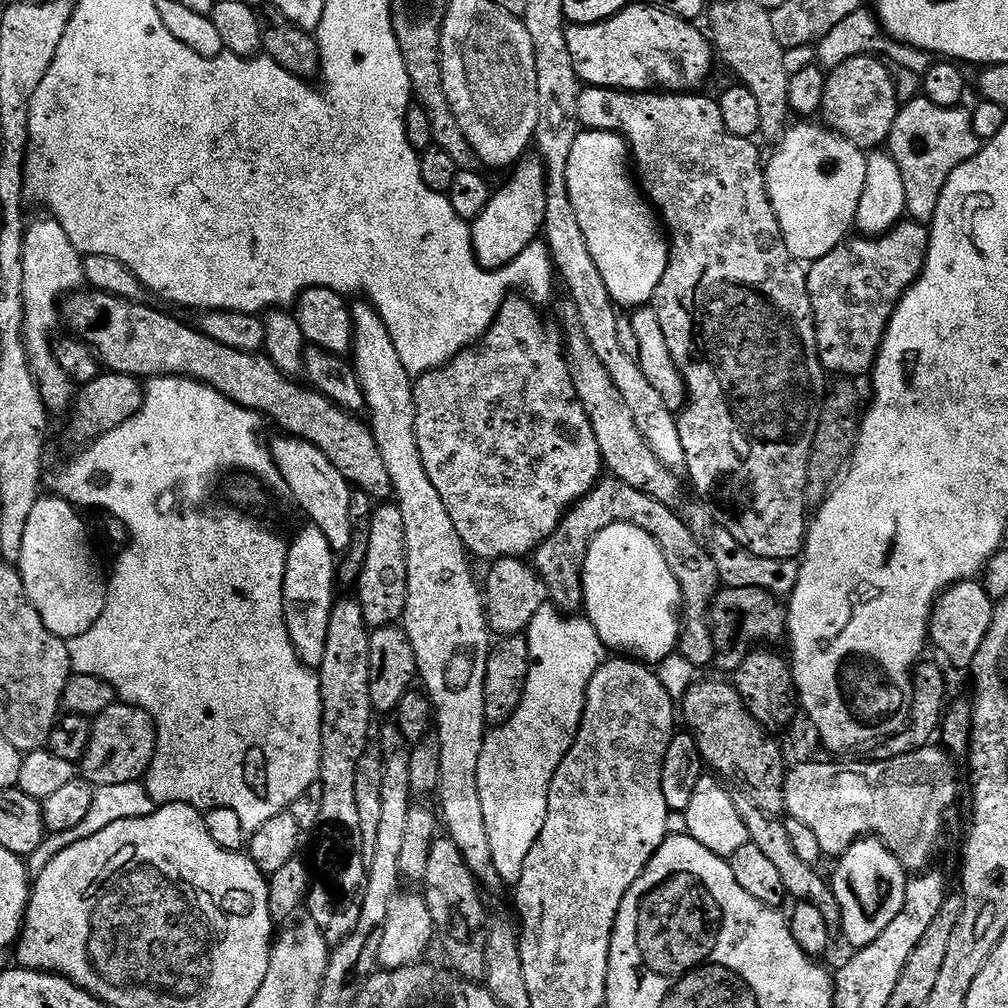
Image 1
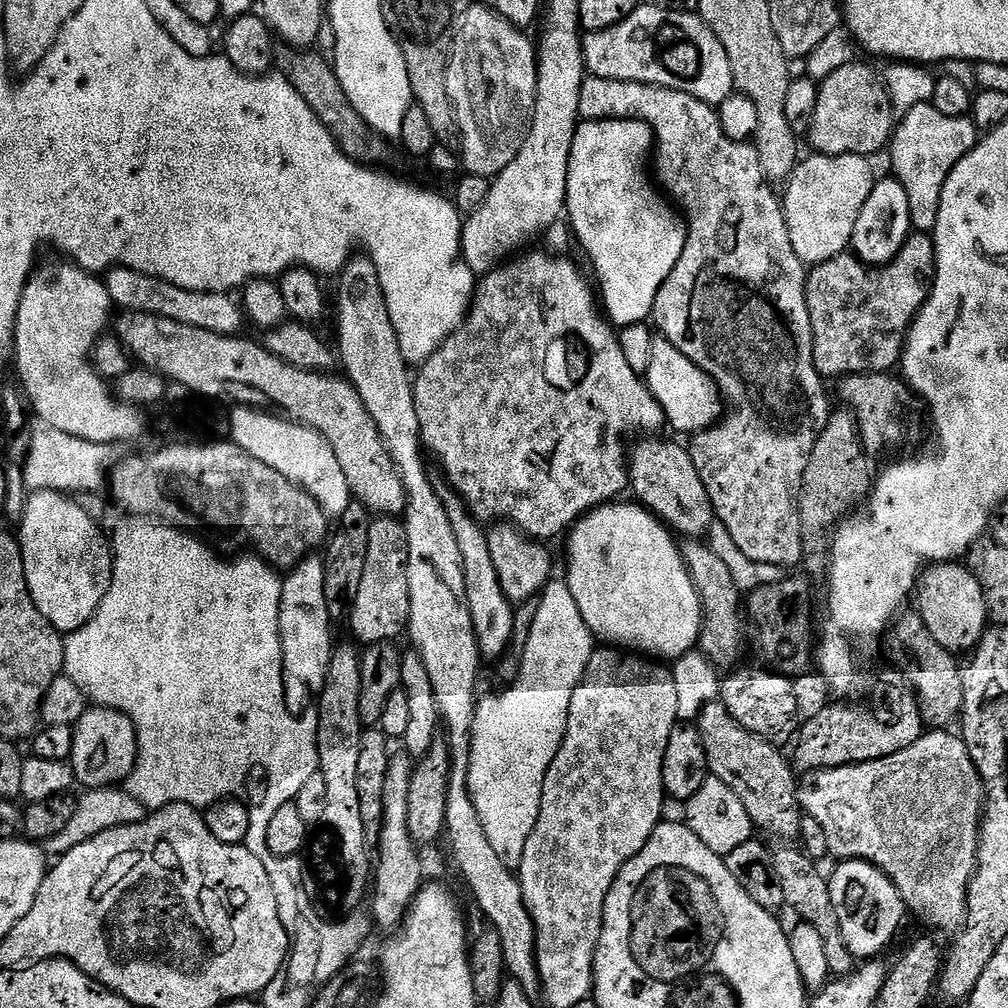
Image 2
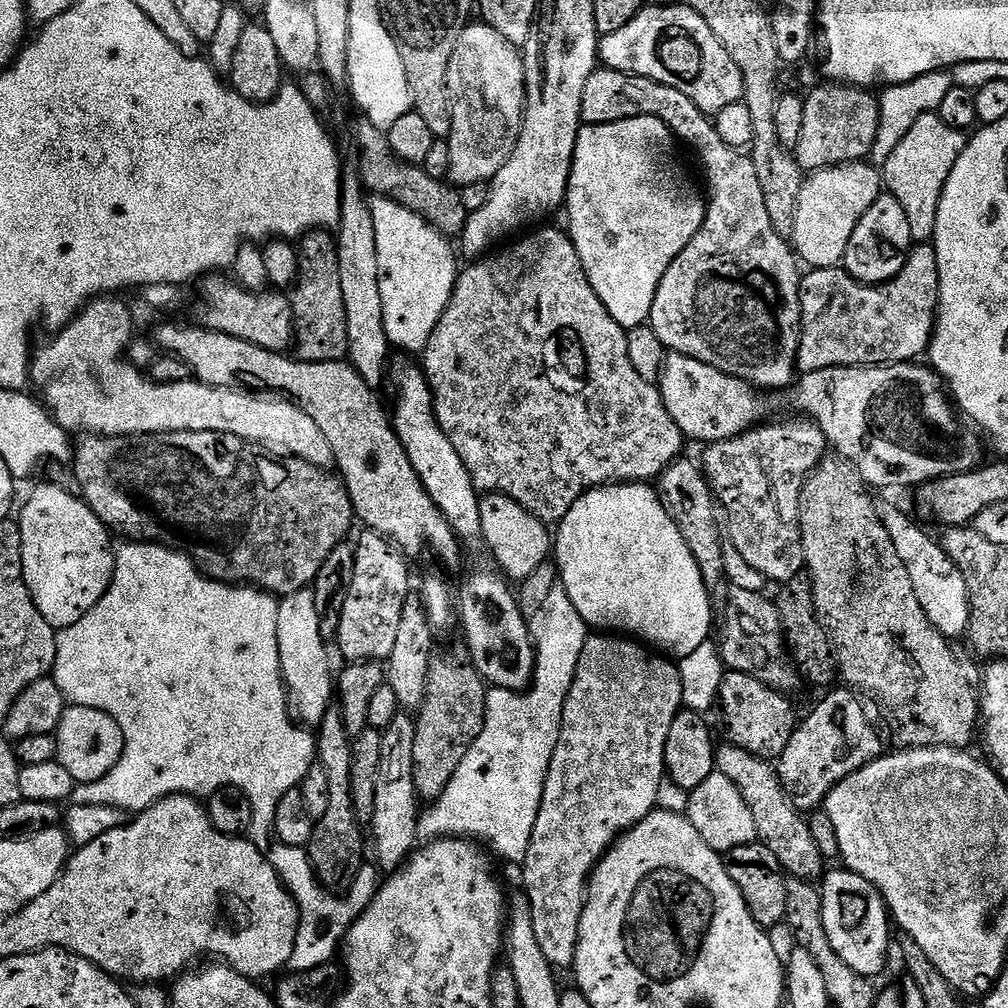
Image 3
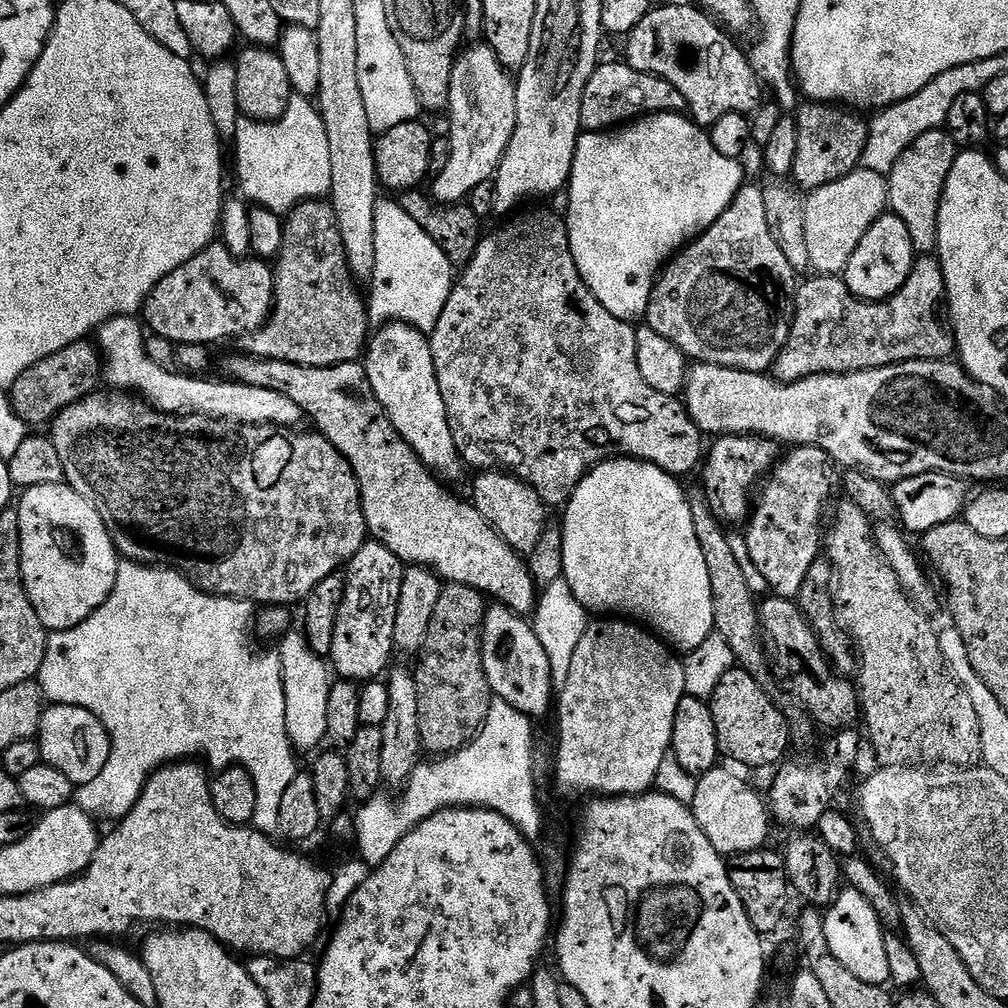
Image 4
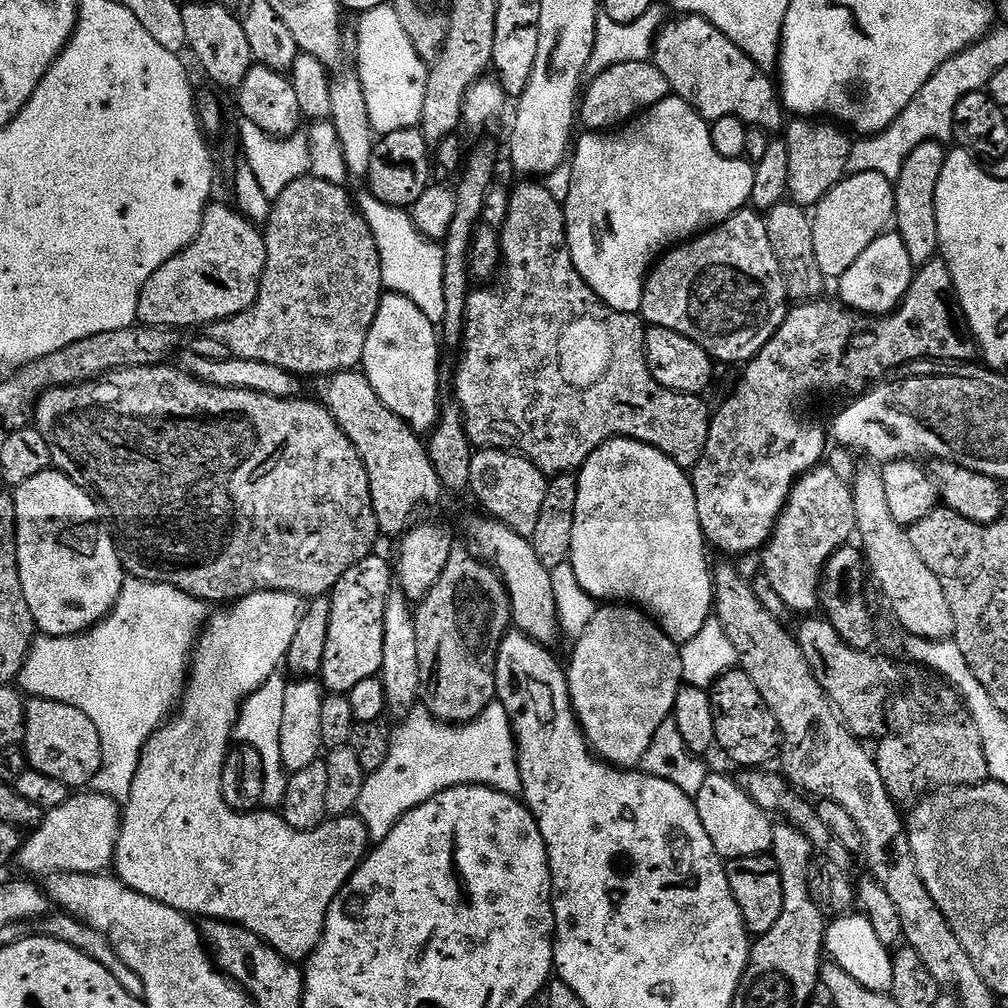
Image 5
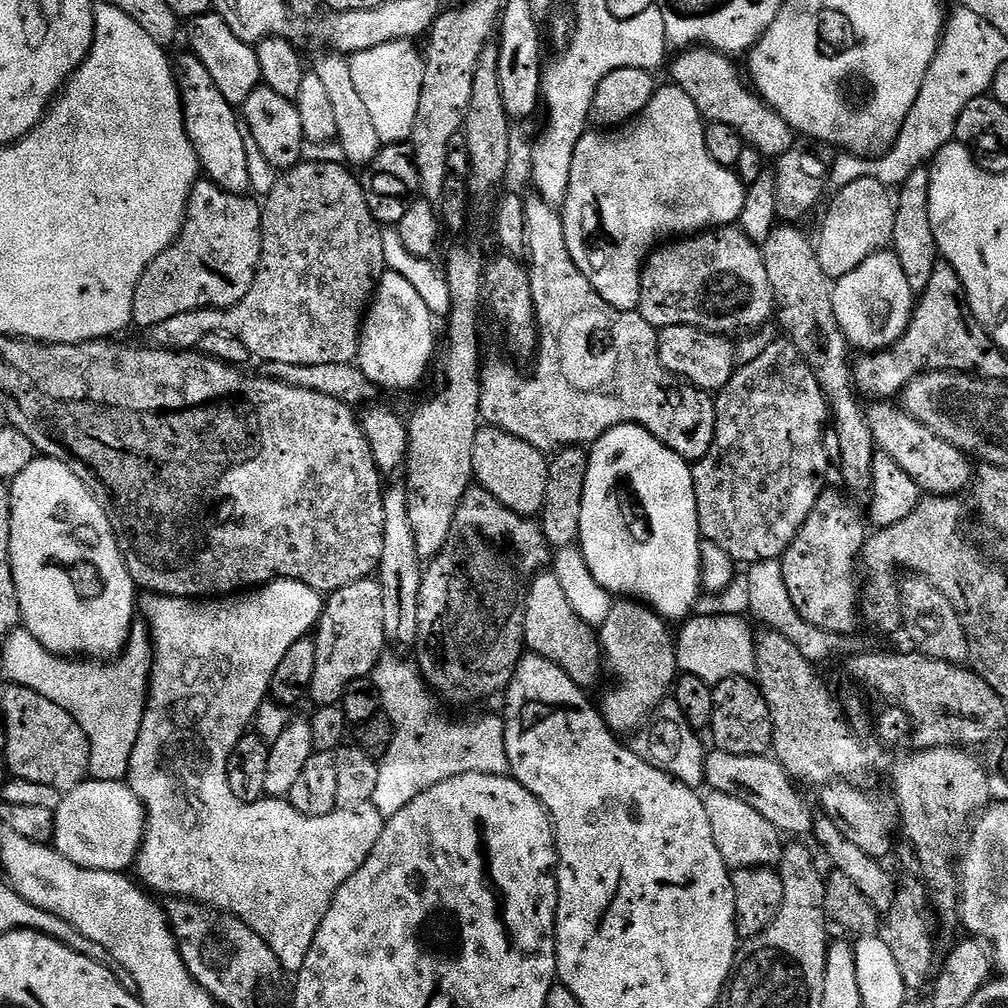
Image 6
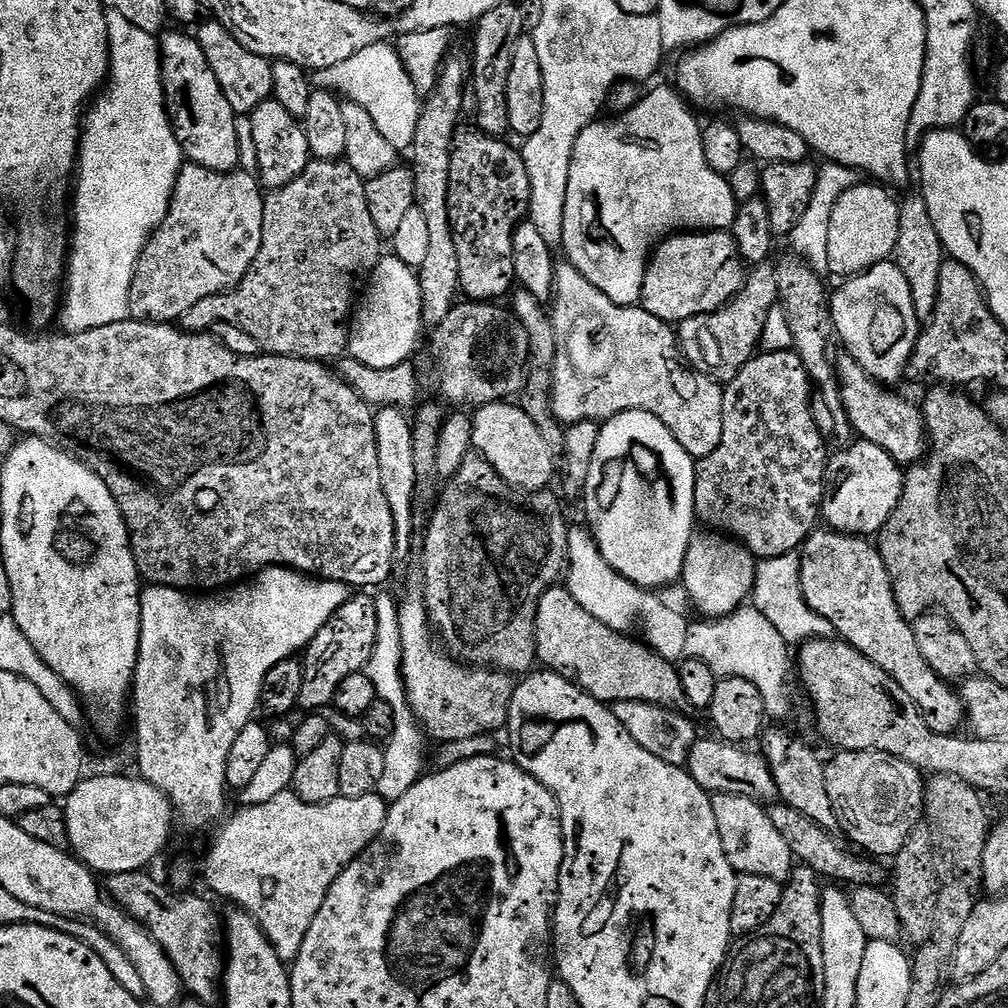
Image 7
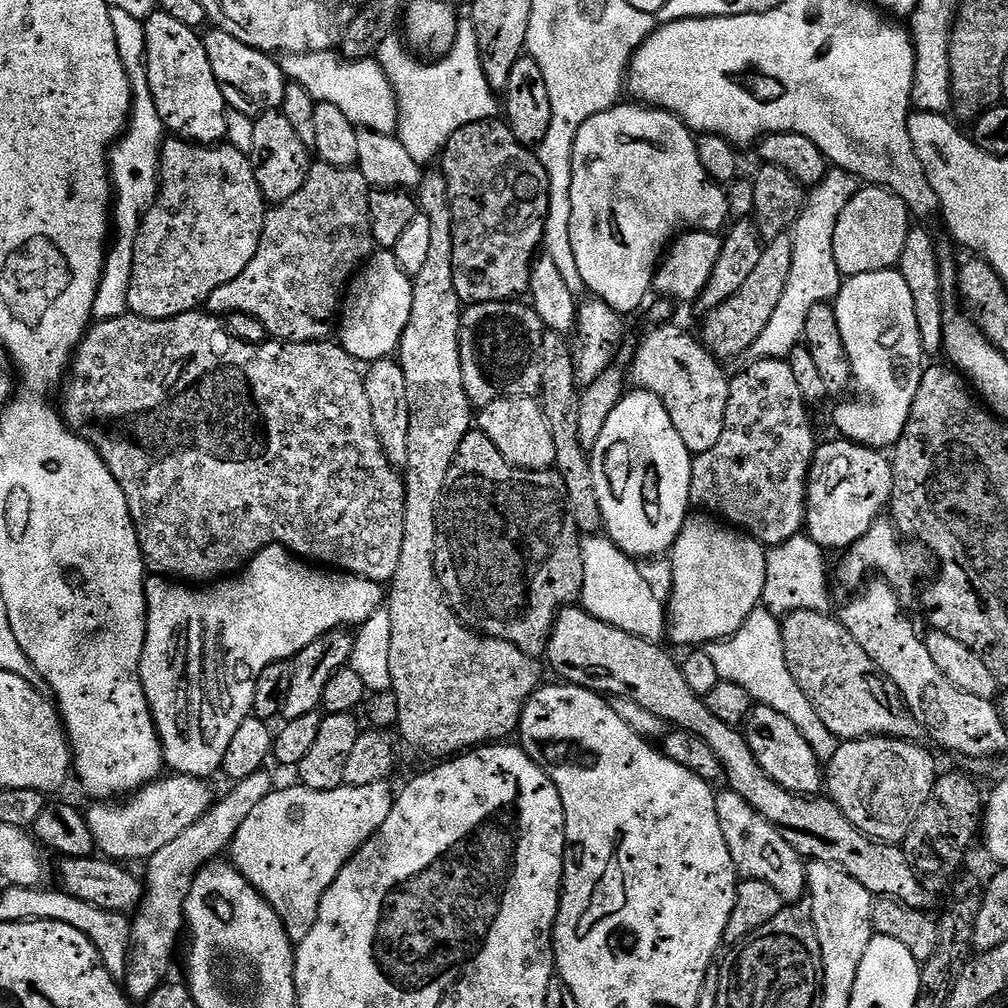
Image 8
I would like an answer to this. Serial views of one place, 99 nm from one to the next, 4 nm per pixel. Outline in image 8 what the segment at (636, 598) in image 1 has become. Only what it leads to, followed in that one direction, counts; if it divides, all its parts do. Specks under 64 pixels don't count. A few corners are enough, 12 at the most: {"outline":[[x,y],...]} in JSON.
{"outline":[[632,390],[590,450],[603,531],[657,558],[690,515],[693,453]]}

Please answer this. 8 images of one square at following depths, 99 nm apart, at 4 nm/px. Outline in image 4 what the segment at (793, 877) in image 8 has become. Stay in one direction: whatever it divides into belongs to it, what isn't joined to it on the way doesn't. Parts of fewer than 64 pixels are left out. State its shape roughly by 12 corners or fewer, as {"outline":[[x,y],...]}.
{"outline":[[736,770],[699,777],[690,805],[725,858],[769,843],[770,808]]}

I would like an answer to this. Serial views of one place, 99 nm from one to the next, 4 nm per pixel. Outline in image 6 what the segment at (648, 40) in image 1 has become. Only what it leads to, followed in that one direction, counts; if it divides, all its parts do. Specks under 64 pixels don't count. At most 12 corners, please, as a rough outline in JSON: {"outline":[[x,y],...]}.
{"outline":[[693,46],[672,64],[675,87],[705,121],[779,158],[798,133],[737,61]]}

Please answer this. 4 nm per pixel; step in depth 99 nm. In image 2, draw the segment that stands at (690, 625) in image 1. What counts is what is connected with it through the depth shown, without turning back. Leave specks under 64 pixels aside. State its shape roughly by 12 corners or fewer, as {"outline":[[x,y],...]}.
{"outline":[[707,543],[682,548],[702,613],[698,650],[744,656],[742,593]]}

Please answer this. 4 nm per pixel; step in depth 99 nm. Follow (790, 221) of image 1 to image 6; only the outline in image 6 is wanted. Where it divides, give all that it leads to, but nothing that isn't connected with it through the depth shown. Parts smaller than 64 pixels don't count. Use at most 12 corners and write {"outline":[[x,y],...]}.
{"outline":[[883,180],[839,189],[816,253],[841,280],[891,245],[896,201]]}

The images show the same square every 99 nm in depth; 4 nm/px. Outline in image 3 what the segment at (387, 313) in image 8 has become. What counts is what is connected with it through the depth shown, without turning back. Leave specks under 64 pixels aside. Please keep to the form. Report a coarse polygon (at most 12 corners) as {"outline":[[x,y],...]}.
{"outline":[[423,367],[396,372],[394,427],[426,494],[465,545],[482,496],[438,426]]}

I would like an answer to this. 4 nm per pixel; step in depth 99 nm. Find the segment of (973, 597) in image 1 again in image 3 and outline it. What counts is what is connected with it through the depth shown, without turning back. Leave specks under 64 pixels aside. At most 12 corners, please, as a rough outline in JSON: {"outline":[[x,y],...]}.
{"outline":[[888,500],[876,513],[922,610],[950,640],[972,616],[943,545]]}

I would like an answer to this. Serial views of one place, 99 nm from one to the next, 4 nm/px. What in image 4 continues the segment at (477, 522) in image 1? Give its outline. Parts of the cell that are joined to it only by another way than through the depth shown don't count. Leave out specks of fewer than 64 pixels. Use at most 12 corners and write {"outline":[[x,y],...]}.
{"outline":[[563,215],[481,239],[430,334],[454,446],[545,506],[684,478],[683,399]]}

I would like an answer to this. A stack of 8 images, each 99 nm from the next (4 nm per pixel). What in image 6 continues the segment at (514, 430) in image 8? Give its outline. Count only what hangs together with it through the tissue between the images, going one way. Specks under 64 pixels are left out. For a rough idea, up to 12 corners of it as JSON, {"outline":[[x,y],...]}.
{"outline":[[500,428],[474,438],[472,475],[502,506],[535,517],[548,460]]}

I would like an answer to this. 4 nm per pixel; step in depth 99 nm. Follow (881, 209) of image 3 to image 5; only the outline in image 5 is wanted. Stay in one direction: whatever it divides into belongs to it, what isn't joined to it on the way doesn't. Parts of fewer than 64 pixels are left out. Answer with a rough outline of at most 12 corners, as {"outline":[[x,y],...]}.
{"outline":[[889,230],[838,278],[839,303],[866,316],[899,308],[914,266]]}

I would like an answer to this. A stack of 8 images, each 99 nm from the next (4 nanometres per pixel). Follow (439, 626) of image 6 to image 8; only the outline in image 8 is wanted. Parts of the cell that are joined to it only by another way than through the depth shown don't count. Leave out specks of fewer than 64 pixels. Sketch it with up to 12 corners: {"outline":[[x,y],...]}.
{"outline":[[473,430],[436,577],[472,629],[543,657],[580,599],[559,472]]}

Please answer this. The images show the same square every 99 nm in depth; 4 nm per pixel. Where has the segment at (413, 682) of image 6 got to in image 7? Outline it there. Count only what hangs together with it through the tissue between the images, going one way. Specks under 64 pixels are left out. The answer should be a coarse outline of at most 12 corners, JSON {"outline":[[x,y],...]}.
{"outline":[[375,597],[378,638],[367,666],[394,710],[376,792],[402,798],[425,775],[424,740],[404,689],[400,604]]}

